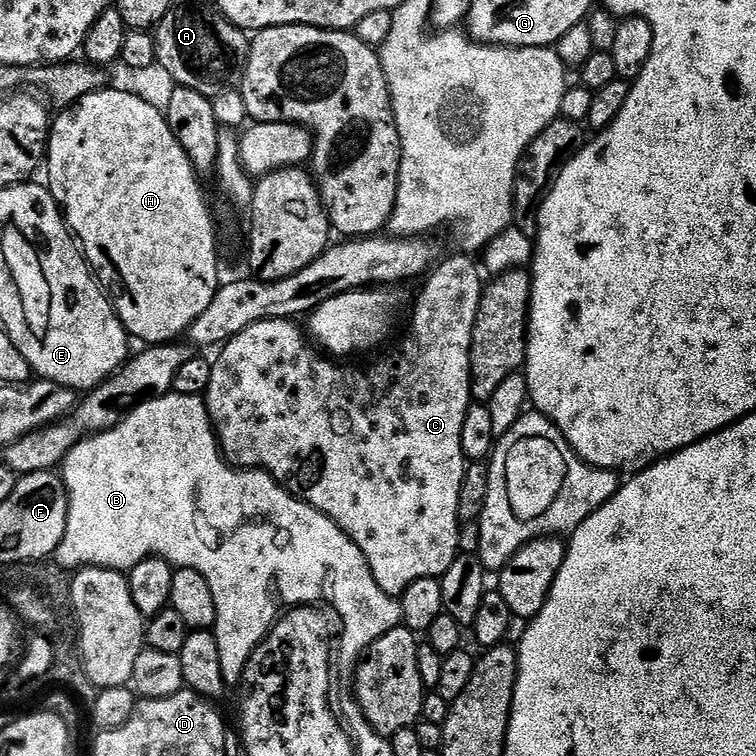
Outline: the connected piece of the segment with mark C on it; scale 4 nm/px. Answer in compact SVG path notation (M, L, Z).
M463 255L452 256L449 260L441 259L435 265L431 275L423 281L424 289L421 290L416 309L412 312L412 325L408 328L408 337L401 342L400 352L394 353L393 356L388 356L377 364L368 364L365 368L343 368L340 365L343 363L329 358L319 347L314 346L313 341L306 335L305 329L303 332L299 328L299 323L290 320L263 320L242 330L242 334L238 334L219 349L220 361L218 359L215 361L212 381L206 393L206 403L212 415L212 424L225 457L233 465L268 472L281 482L292 480L291 491L307 504L313 504L322 514L330 517L363 550L365 558L368 559L368 565L376 573L378 586L382 586L386 594L397 598L403 597L407 588L420 579L443 578L460 552L462 527L460 499L463 494L464 478L470 465L462 446L462 426L466 422L469 408L474 403L472 335L478 318L480 299L486 287L486 280L480 277L479 266L472 261L475 259L471 255Z

